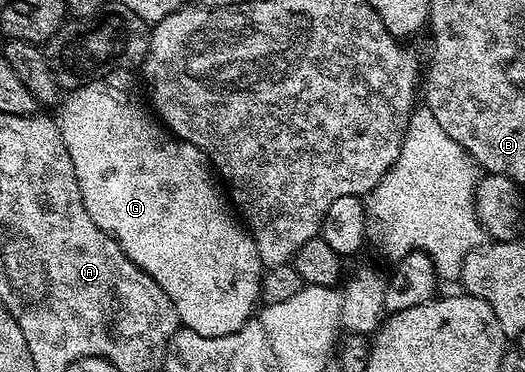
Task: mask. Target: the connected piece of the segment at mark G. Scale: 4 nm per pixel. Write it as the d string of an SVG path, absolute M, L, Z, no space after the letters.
M115 71L92 79L81 85L79 89L69 90L61 98L60 108L57 110L59 113L56 114L58 130L64 139L64 147L68 147L68 155L72 159L72 167L76 171L76 183L80 183L80 195L84 199L84 207L88 211L88 215L92 215L92 223L96 223L96 227L100 227L100 231L104 231L109 237L116 239L116 243L122 248L124 255L128 259L132 259L132 263L136 263L136 267L140 267L145 273L152 275L152 279L156 279L156 283L160 283L164 295L168 295L168 299L172 299L178 320L185 328L196 331L205 337L232 335L236 331L240 331L240 327L244 327L247 321L255 316L260 305L264 266L256 251L254 237L240 220L239 214L232 208L227 194L226 197L222 194L223 186L206 154L192 143L181 141L162 124L161 120L152 112L151 106L144 100L140 89L140 94L138 94L138 89L134 86L134 77L135 74L130 71Z

